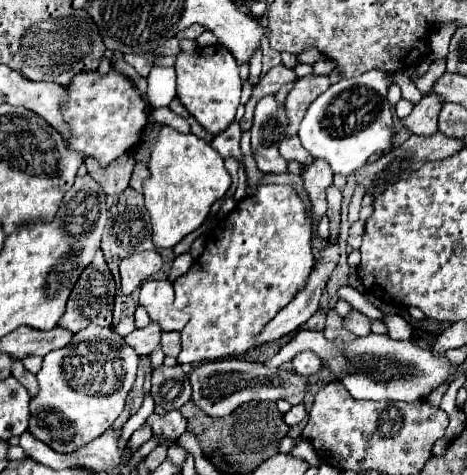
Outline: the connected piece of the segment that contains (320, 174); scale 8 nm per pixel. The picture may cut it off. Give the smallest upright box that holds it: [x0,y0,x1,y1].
[301,160,333,218]

